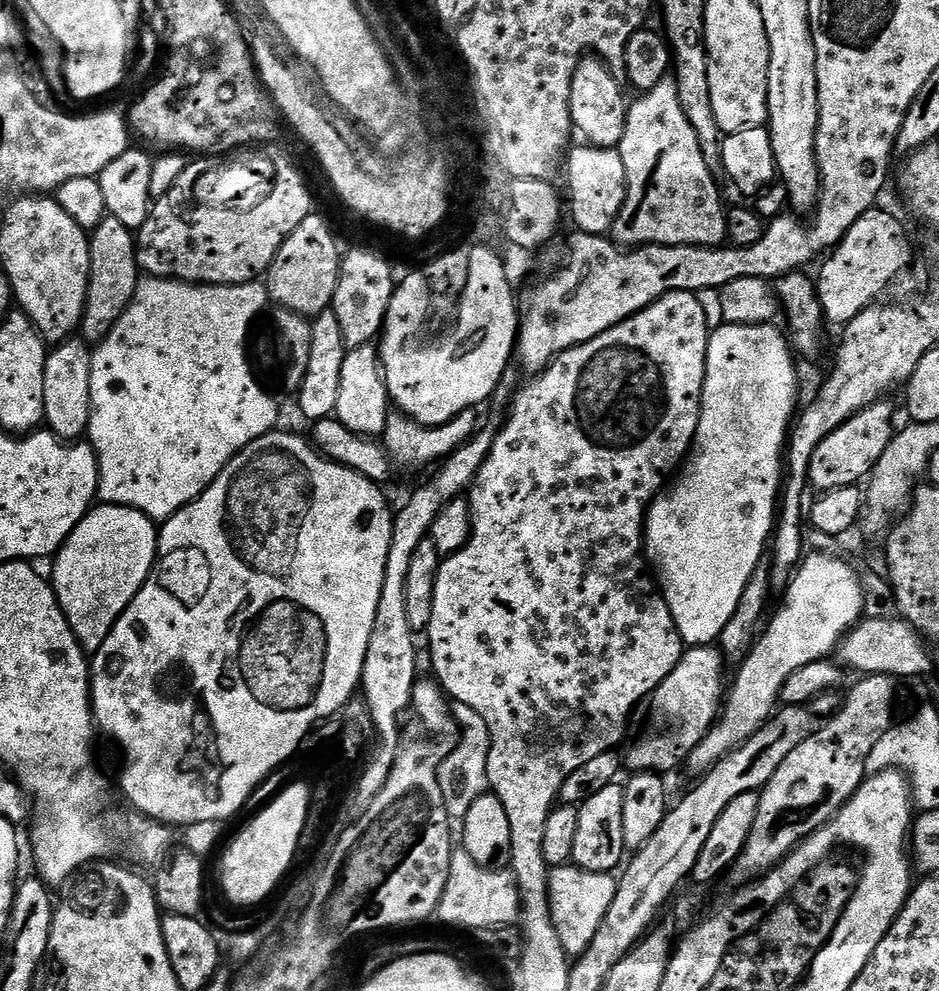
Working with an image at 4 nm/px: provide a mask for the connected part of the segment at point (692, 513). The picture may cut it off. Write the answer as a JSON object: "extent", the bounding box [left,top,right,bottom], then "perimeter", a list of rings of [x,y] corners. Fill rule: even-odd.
{"extent":[644,324,800,646],"perimeter":[[[726,324],[711,329],[706,350],[706,374],[704,375],[704,389],[700,399],[700,421],[696,431],[696,439],[690,449],[690,458],[685,459],[678,475],[671,486],[653,500],[648,507],[648,514],[644,522],[644,551],[651,567],[654,569],[658,587],[663,592],[670,614],[680,631],[680,639],[688,646],[708,646],[719,641],[722,630],[726,630],[726,622],[738,610],[738,598],[742,598],[742,590],[750,582],[754,570],[765,555],[764,543],[769,543],[774,532],[774,521],[778,516],[778,497],[782,492],[782,473],[786,468],[786,445],[790,439],[790,429],[797,415],[796,395],[800,392],[800,380],[794,364],[794,352],[789,339],[771,324]]]}

